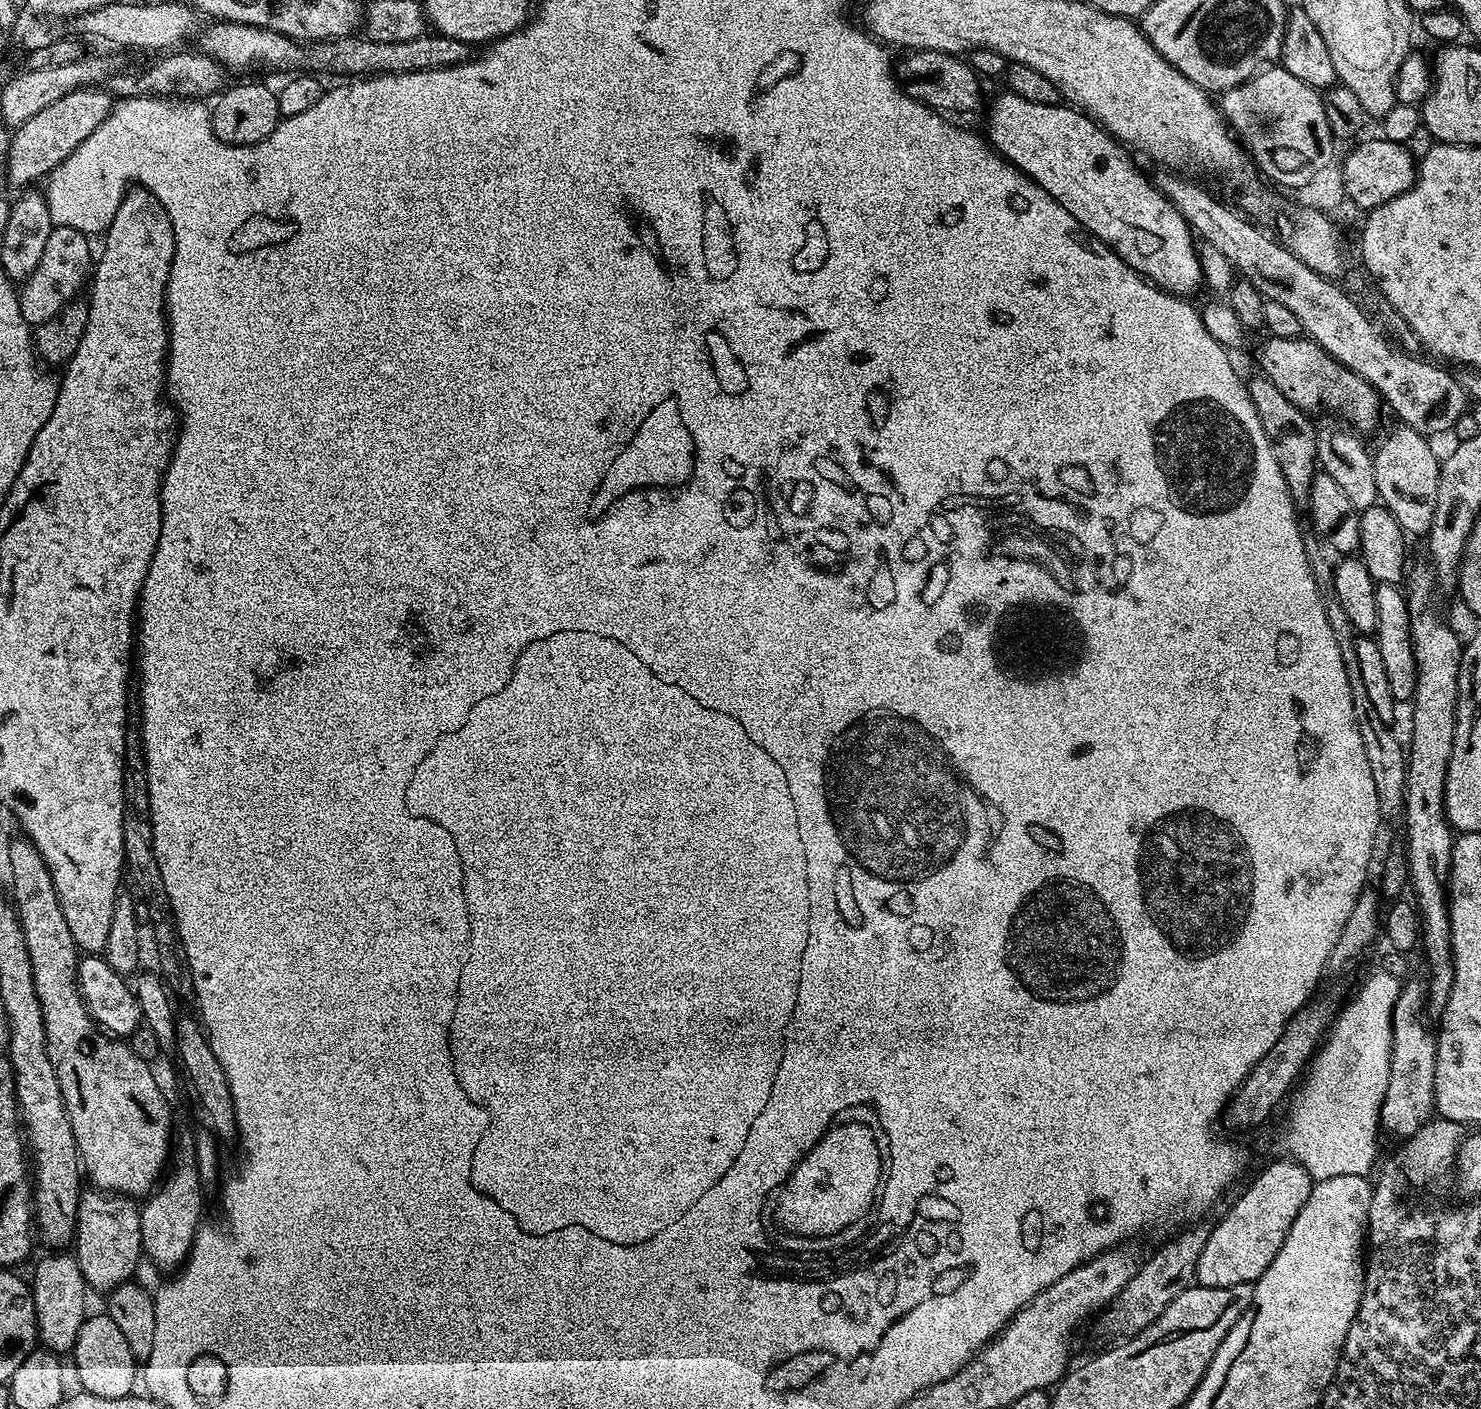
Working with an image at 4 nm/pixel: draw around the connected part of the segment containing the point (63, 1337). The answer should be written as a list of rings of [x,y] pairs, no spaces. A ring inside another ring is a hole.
[[[56,1250],[52,1256],[44,1256],[36,1264],[30,1275],[30,1287],[34,1298],[36,1334],[41,1345],[45,1344],[52,1352],[71,1353],[76,1347],[78,1330],[82,1330],[88,1308],[90,1289],[84,1283],[84,1275],[75,1255]],[[85,1311],[85,1312],[84,1312]]]

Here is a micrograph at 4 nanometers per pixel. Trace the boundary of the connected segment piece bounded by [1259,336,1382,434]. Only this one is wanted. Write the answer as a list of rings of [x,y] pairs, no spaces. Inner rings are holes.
[[[1268,336],[1265,339],[1264,349],[1260,352],[1259,371],[1266,376],[1301,411],[1312,414],[1316,407],[1321,404],[1332,412],[1341,412],[1344,415],[1343,423],[1351,426],[1357,433],[1372,432],[1376,423],[1380,420],[1380,408],[1382,412],[1382,401],[1380,395],[1370,387],[1361,376],[1346,370],[1322,346],[1318,346],[1307,338],[1278,338]]]

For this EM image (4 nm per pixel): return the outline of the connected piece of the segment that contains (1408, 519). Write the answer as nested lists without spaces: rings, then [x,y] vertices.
[[[1412,428],[1396,429],[1374,448],[1372,457],[1374,476],[1377,479],[1379,503],[1390,510],[1398,526],[1409,537],[1423,537],[1434,521],[1435,502],[1438,495],[1438,478],[1441,457],[1431,448],[1429,437]]]

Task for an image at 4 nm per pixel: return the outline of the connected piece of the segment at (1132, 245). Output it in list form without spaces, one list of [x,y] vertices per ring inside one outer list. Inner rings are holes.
[[[1004,90],[1004,93],[993,102],[988,108],[988,132],[987,139],[990,141],[991,147],[995,148],[1004,159],[1008,160],[1019,172],[1029,176],[1038,186],[1042,186],[1042,190],[1046,190],[1046,194],[1050,194],[1050,198],[1054,198],[1062,207],[1070,214],[1074,214],[1076,221],[1080,223],[1080,227],[1088,233],[1102,241],[1110,251],[1116,252],[1118,258],[1122,258],[1130,265],[1135,272],[1140,273],[1145,280],[1156,285],[1157,288],[1163,288],[1165,292],[1171,292],[1174,296],[1181,298],[1191,297],[1191,292],[1196,292],[1202,288],[1204,284],[1204,275],[1200,269],[1200,254],[1197,245],[1192,245],[1194,241],[1194,233],[1192,227],[1188,225],[1186,218],[1182,216],[1176,207],[1167,200],[1151,179],[1148,180],[1140,173],[1135,162],[1127,156],[1125,145],[1121,144],[1115,136],[1108,135],[1091,116],[1077,110],[1075,107],[1069,106],[1067,103],[1043,104],[1042,102],[1026,102],[1026,98],[1022,98],[1018,94],[1014,94],[1011,90]]]

